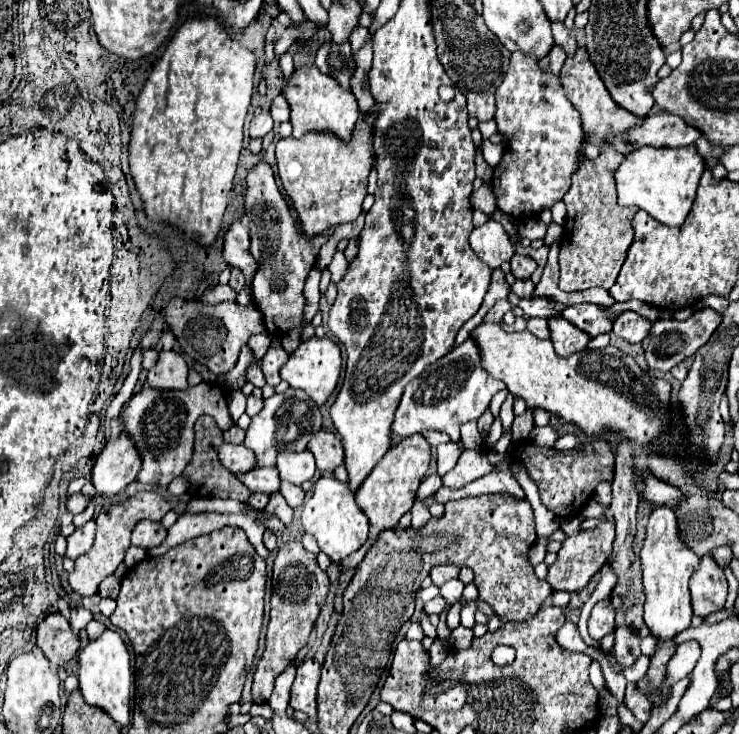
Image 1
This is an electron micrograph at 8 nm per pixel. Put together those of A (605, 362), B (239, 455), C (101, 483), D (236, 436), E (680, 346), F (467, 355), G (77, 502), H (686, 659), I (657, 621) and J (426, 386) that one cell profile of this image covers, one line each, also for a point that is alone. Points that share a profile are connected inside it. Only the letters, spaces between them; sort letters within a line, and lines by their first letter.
A
B
C
D
E
F J
G
H
I

